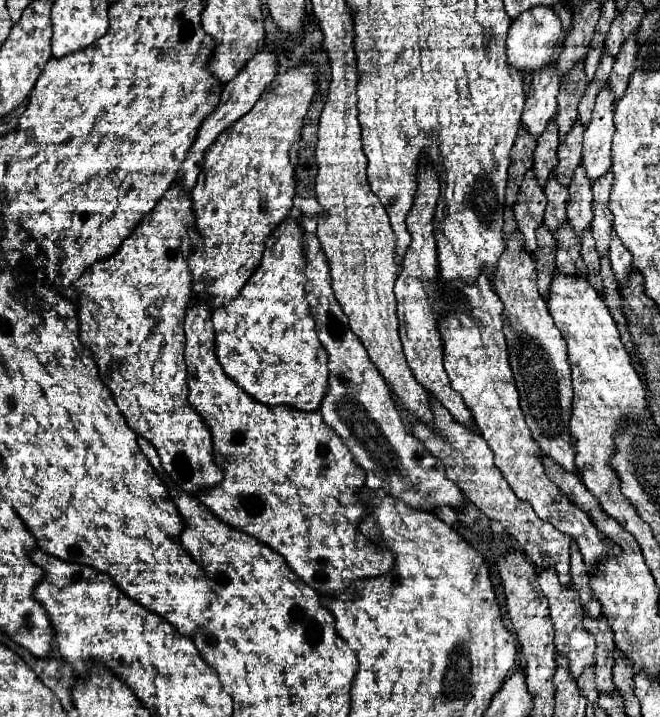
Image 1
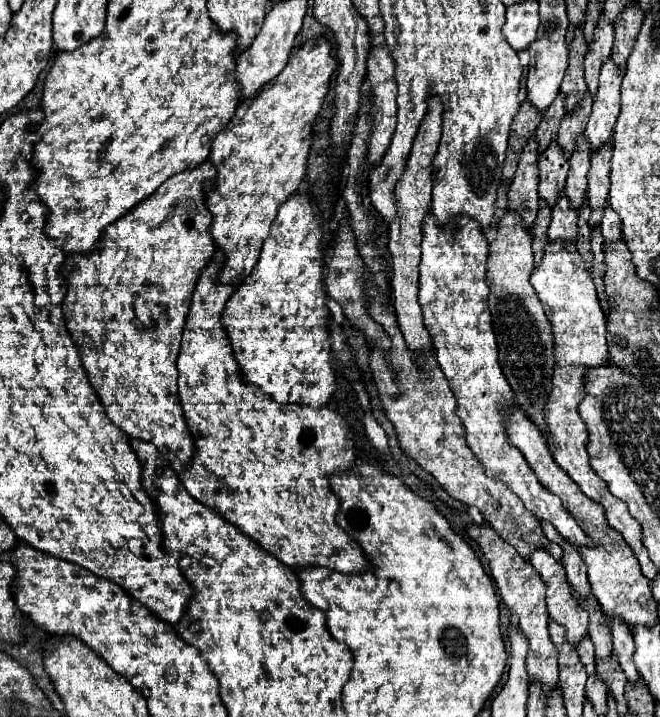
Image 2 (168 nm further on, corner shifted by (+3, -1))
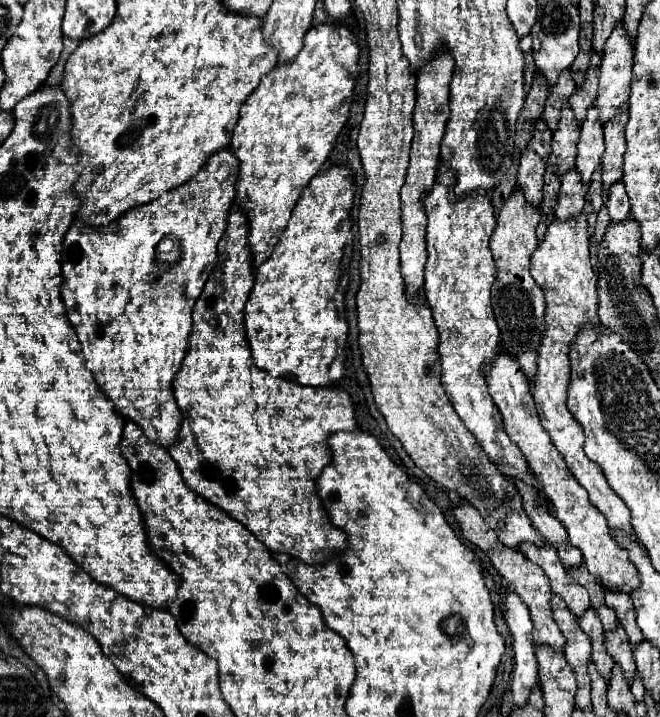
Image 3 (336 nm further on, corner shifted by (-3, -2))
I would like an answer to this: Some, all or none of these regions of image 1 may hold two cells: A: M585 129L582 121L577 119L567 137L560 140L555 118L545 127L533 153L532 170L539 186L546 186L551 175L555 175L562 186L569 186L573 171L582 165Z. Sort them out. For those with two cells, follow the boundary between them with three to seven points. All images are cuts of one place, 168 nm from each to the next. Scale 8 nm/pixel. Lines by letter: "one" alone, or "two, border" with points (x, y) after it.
A: two, border (561, 140), (558, 144), (558, 162), (553, 170), (554, 174)

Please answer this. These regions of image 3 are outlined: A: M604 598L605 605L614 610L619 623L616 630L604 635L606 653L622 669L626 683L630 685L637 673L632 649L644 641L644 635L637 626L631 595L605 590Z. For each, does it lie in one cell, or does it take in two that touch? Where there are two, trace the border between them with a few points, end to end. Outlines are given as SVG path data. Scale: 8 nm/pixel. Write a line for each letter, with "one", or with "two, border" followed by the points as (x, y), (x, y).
A: two, border (620, 624), (626, 637), (631, 649)

